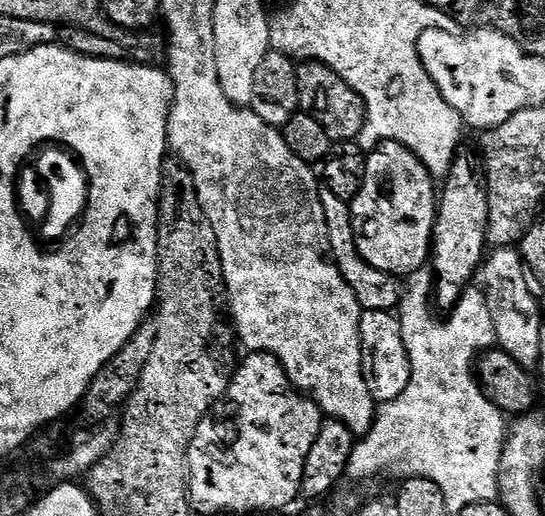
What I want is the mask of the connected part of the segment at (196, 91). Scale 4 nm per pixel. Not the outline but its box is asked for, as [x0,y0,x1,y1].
[166,63,378,437]

